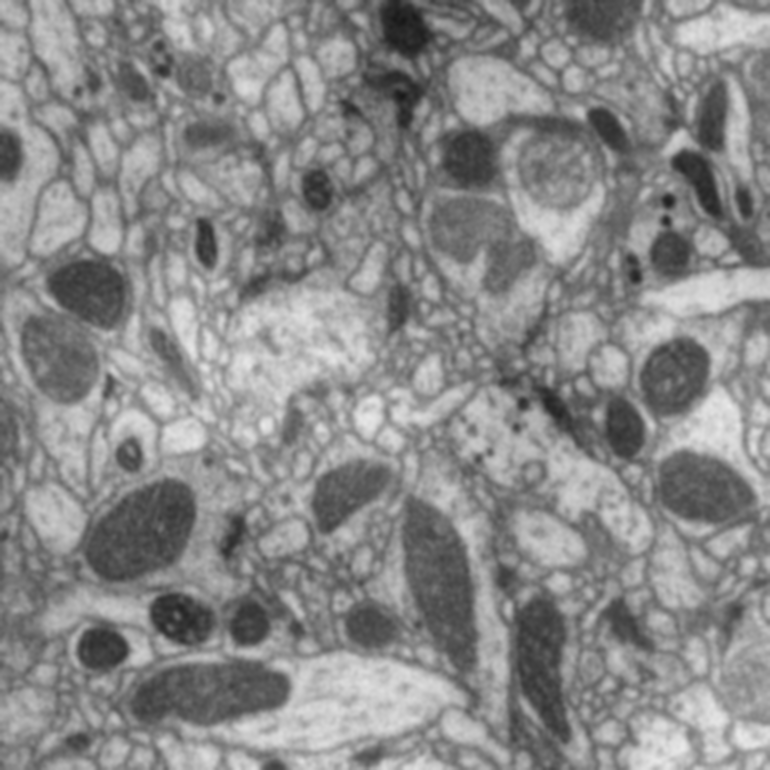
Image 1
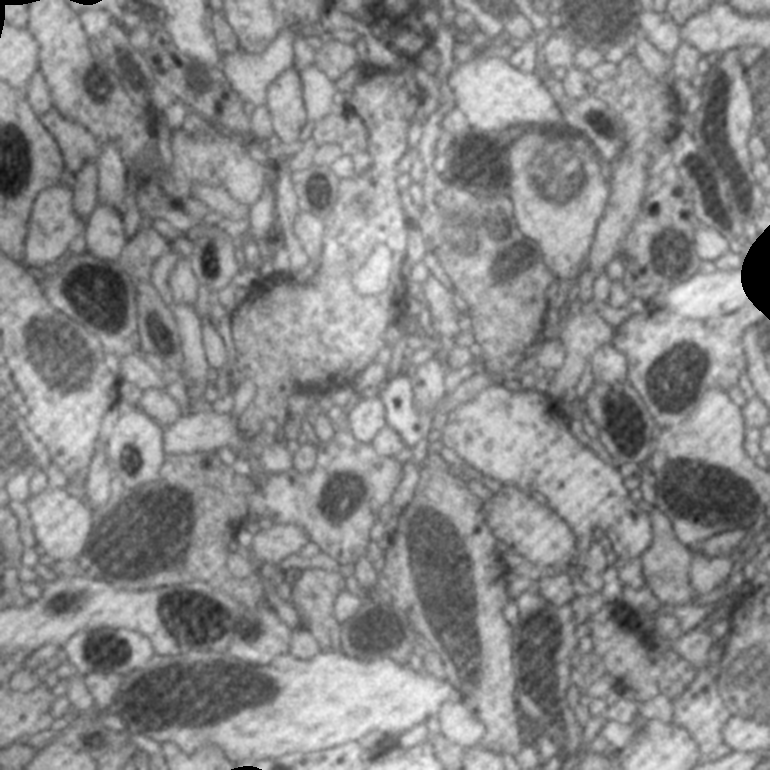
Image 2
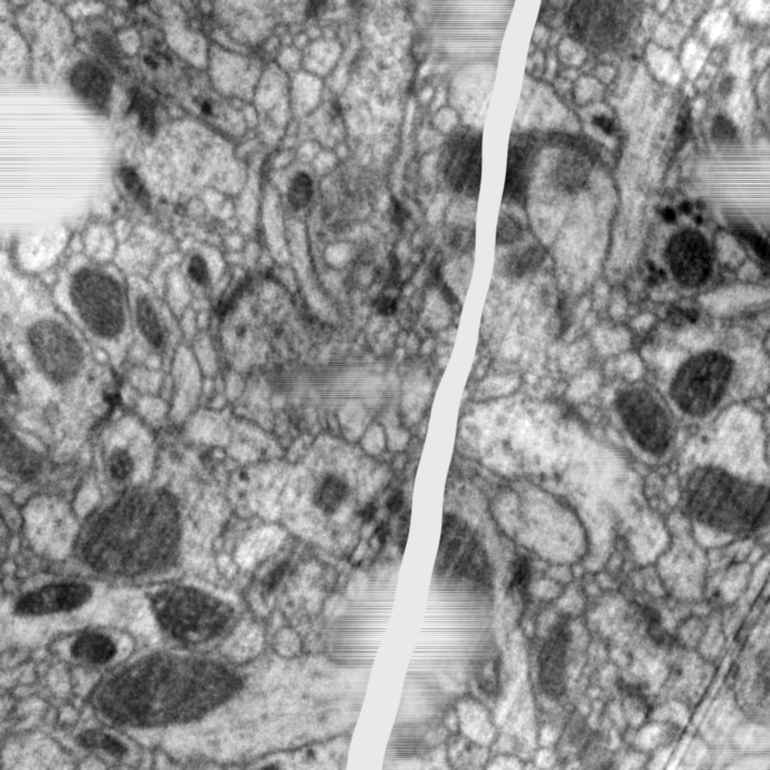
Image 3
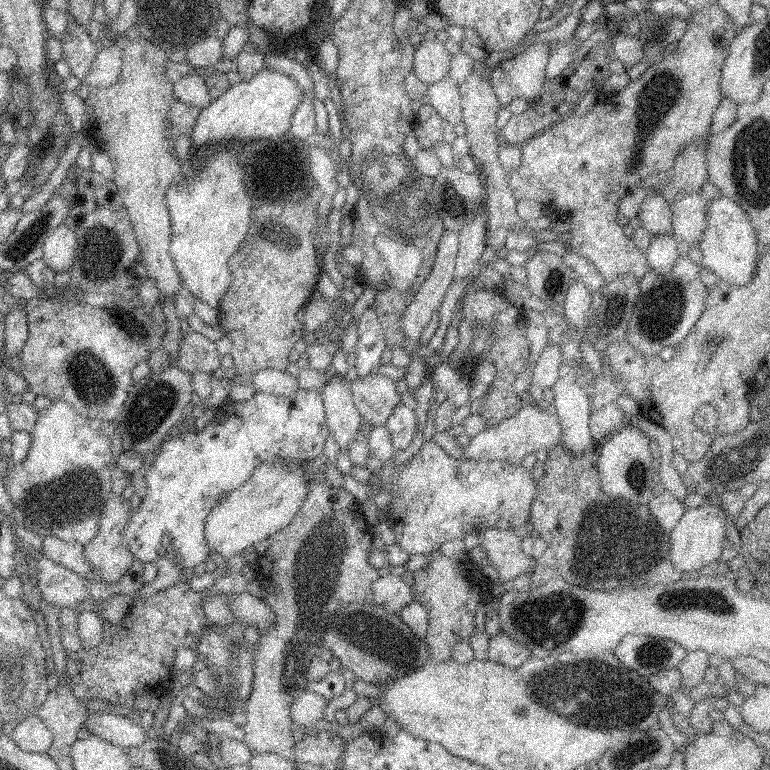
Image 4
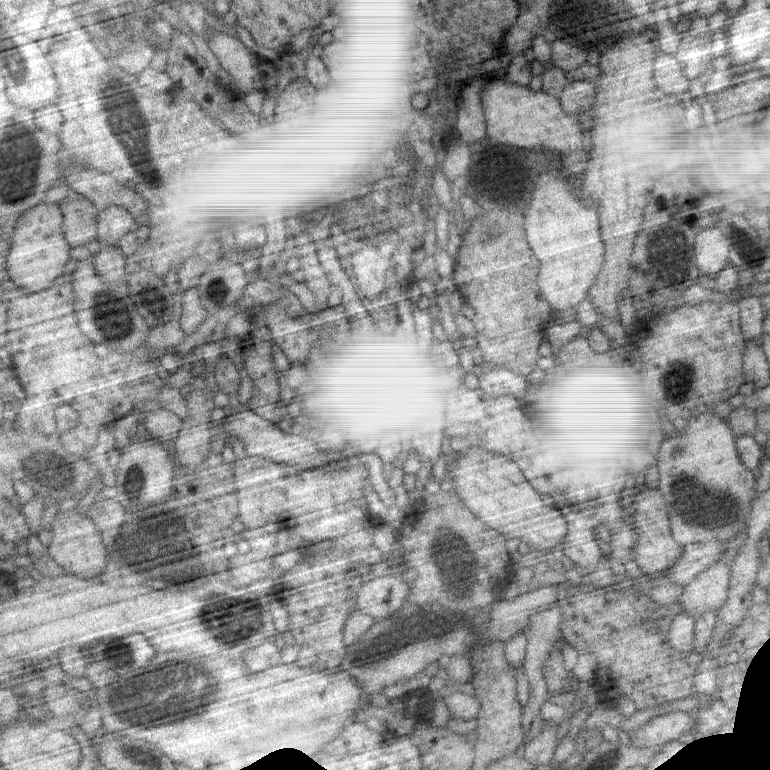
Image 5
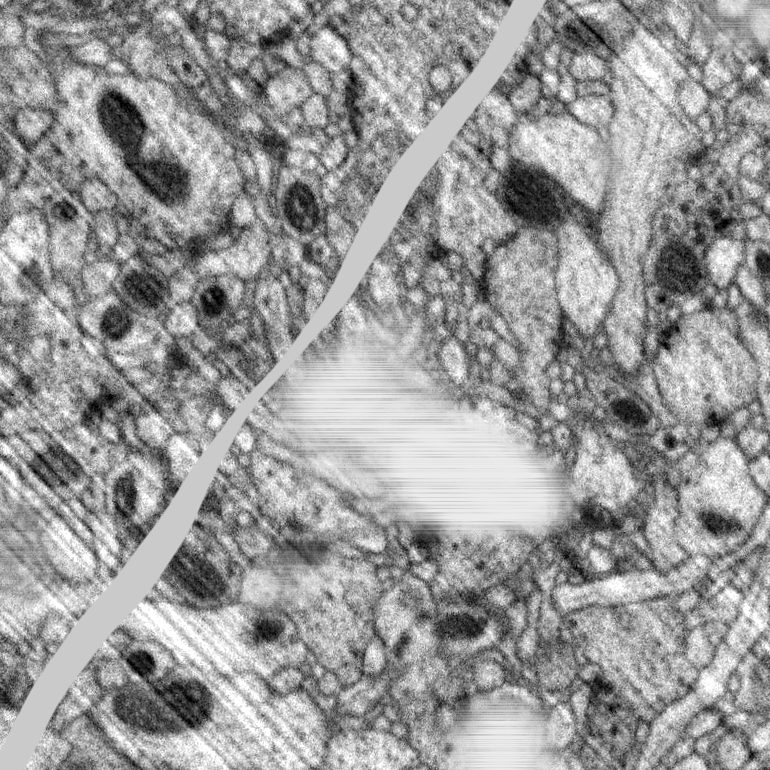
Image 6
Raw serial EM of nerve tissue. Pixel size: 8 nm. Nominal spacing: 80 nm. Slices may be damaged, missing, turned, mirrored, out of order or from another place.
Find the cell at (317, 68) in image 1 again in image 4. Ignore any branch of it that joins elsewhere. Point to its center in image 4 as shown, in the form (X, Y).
(443, 96)

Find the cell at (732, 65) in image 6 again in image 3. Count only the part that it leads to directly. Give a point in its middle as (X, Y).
(694, 55)

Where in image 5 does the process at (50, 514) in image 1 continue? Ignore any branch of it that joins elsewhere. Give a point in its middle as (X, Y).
(77, 544)

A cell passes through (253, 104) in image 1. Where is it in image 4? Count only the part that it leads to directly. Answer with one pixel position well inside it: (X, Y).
(521, 79)

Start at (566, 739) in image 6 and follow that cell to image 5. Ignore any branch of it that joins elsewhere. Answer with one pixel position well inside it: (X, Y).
(540, 751)

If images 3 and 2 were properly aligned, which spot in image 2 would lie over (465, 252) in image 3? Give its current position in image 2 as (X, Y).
(474, 254)

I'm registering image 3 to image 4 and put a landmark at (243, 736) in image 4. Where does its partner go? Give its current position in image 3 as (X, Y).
(540, 740)

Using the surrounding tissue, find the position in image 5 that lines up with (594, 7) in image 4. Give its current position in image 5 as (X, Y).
(177, 6)

